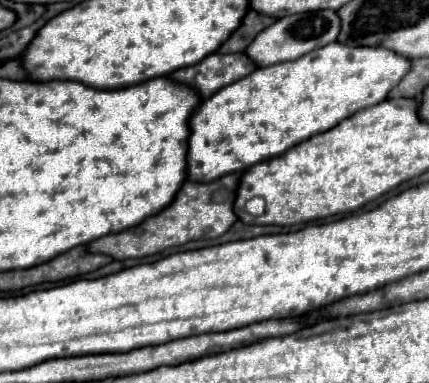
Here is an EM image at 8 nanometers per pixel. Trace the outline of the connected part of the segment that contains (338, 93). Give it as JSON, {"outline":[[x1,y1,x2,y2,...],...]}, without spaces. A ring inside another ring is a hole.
{"outline":[[336,42,292,62,256,68,252,76,222,88,208,100,200,100,190,116,188,180,212,182,280,156,354,112,382,102,408,70,410,60,386,48,348,48]]}

